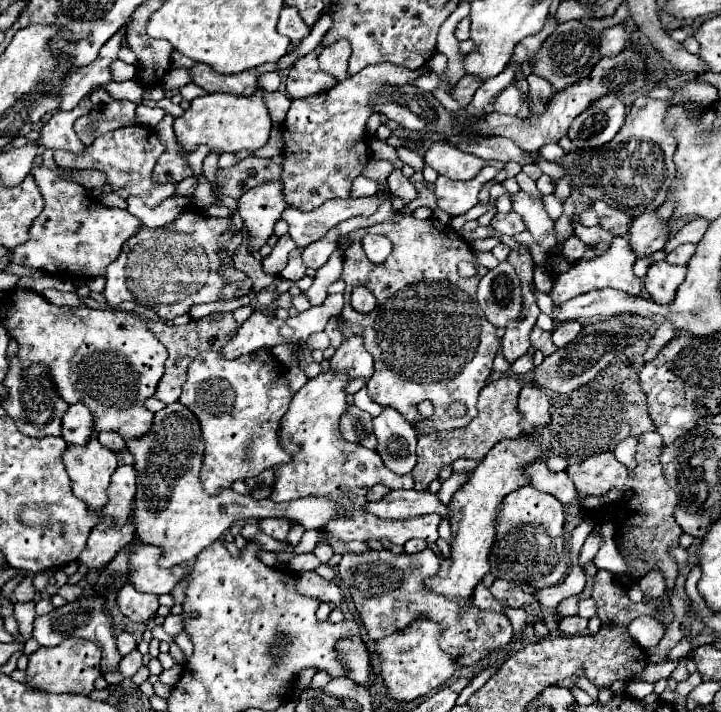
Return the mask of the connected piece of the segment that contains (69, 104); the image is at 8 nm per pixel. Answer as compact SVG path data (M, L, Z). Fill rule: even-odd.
M118 31L100 51L98 59L94 59L94 63L80 67L76 71L72 71L60 89L54 89L50 93L58 93L62 103L60 103L60 111L70 111L74 109L94 87L100 87L108 81L112 81L110 77L110 63L116 59L118 49L122 47L122 33Z

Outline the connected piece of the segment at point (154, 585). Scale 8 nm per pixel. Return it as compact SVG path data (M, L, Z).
M132 543L130 545L130 575L128 581L142 593L170 593L172 587L182 579L184 569L182 567L172 567L172 569L160 569L156 565L158 561L158 547L152 545L140 545Z

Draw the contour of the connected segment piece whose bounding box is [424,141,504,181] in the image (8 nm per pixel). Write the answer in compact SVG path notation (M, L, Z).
M436 141L426 149L424 161L438 175L446 175L446 177L458 179L458 181L474 179L474 175L478 175L478 171L486 165L492 165L498 171L504 169L502 163L486 163L484 159L470 155L470 153L464 153L464 151L458 151L454 145L442 143L442 141Z

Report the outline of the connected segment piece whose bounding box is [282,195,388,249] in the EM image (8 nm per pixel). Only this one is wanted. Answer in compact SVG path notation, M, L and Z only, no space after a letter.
M378 195L364 199L330 199L330 203L324 203L314 211L286 207L282 219L288 223L288 235L298 243L298 247L304 249L306 245L322 239L322 235L326 235L330 227L336 227L344 219L350 219L354 215L370 217L386 199L388 197Z

